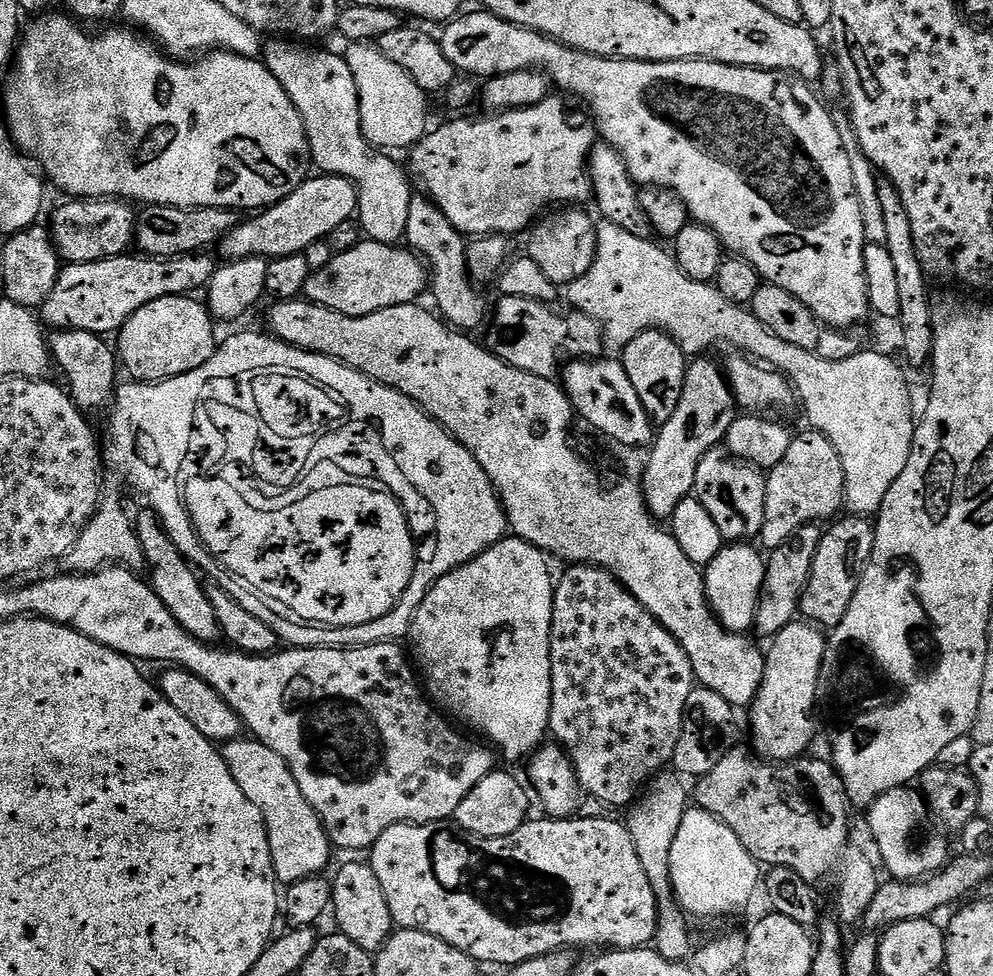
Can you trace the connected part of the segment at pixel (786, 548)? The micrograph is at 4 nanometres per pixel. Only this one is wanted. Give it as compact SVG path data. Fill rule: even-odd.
M820 524L802 526L788 539L781 548L773 548L766 556L766 574L764 585L760 591L760 601L756 611L754 632L757 637L771 638L781 632L786 625L797 619L800 610L800 599L808 585L812 573L812 563L818 550L818 542L822 535Z

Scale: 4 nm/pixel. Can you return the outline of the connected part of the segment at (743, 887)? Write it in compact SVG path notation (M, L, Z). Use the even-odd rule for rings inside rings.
M689 807L682 818L678 838L670 850L672 891L689 917L720 916L744 908L762 884L762 868L738 842L738 834L716 816L701 808Z

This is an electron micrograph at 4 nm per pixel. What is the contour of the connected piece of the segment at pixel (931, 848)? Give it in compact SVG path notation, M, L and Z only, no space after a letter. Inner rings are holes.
M915 787L894 788L882 794L867 809L866 816L872 840L888 867L889 877L909 882L922 880L940 872L947 865L950 859L948 840L938 829L931 828L933 817L927 799Z

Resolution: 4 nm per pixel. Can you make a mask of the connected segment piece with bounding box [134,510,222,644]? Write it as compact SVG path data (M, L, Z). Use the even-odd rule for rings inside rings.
M146 510L140 517L135 517L134 527L138 542L142 546L143 563L148 564L149 570L152 571L150 583L158 598L162 598L163 604L174 614L178 624L192 637L204 643L217 643L221 639L222 631L214 613L214 606L204 593L205 581L178 550L178 546L174 546L174 542L168 537L167 530L160 522L160 517L154 511Z

